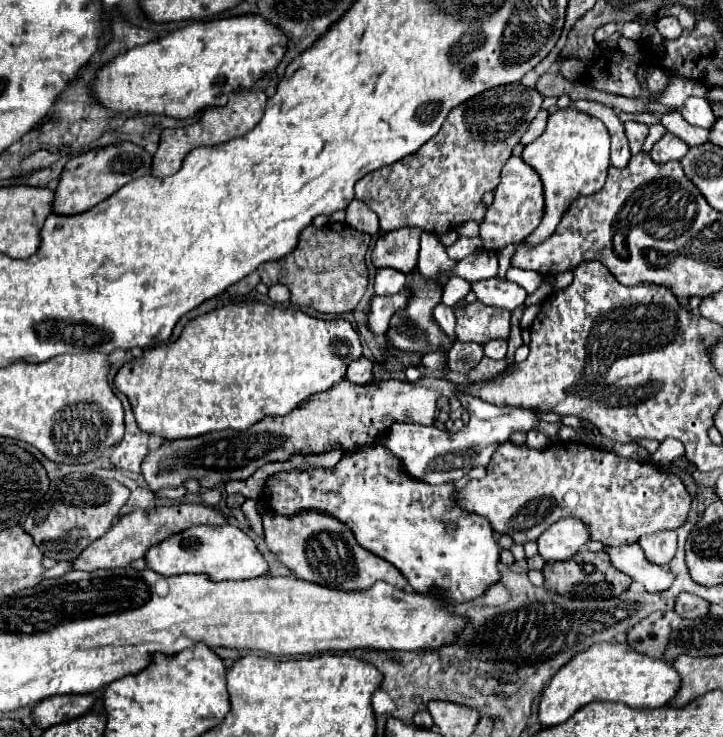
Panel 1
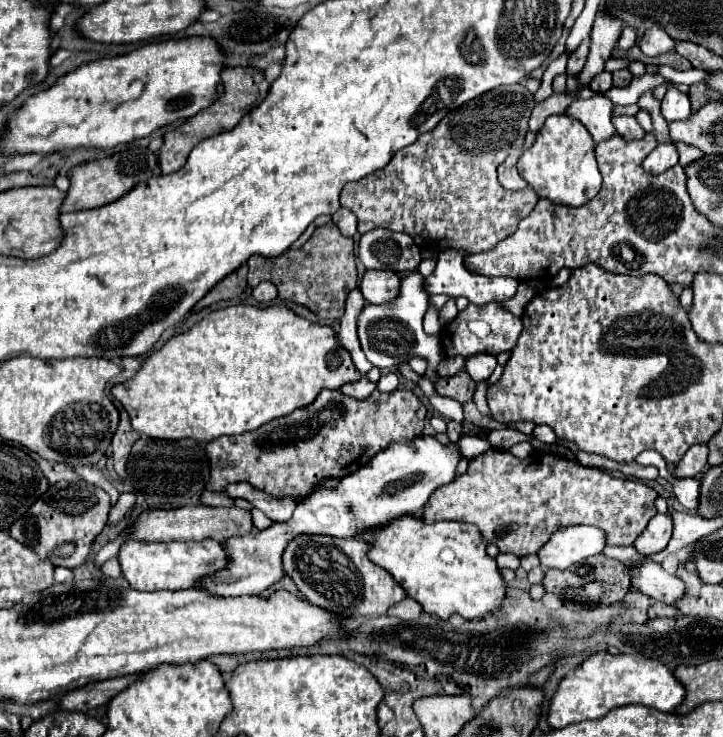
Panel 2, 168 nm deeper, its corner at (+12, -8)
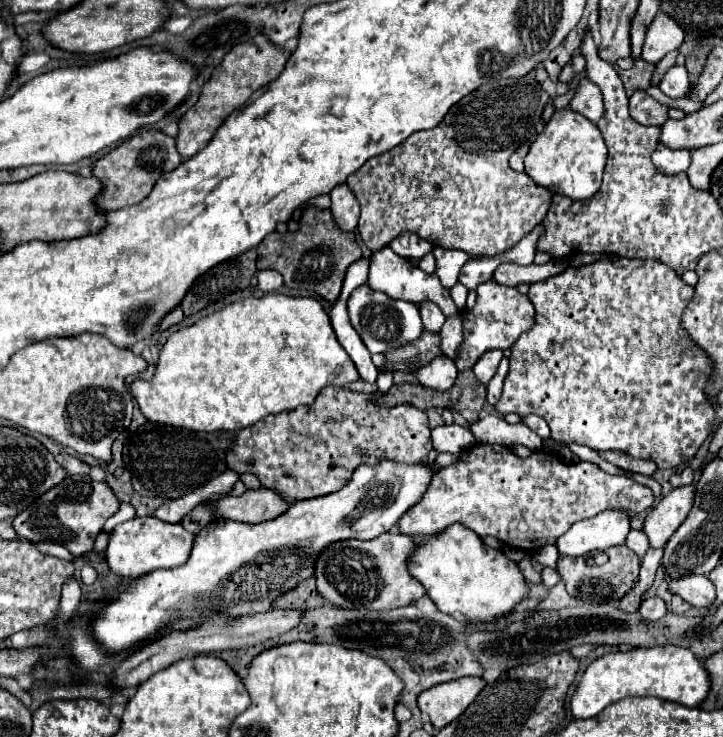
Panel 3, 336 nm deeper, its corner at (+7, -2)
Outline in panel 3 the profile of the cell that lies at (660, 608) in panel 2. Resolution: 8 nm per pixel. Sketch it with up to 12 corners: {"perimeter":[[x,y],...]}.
{"perimeter":[[661,598],[641,602],[639,614],[643,620],[657,622],[667,608]]}

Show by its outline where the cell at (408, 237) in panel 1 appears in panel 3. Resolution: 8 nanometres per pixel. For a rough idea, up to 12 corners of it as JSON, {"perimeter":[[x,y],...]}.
{"perimeter":[[413,232],[389,244],[399,256],[423,258],[433,244]]}

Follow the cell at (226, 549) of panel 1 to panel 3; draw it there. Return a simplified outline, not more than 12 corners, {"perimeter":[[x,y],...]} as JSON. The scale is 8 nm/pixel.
{"perimeter":[[155,516],[111,530],[105,560],[123,578],[185,564],[195,534]]}

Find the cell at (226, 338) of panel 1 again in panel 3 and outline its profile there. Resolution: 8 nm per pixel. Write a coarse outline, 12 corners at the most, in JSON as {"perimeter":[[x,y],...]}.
{"perimeter":[[315,298],[173,332],[131,392],[151,422],[239,432],[359,380]]}

